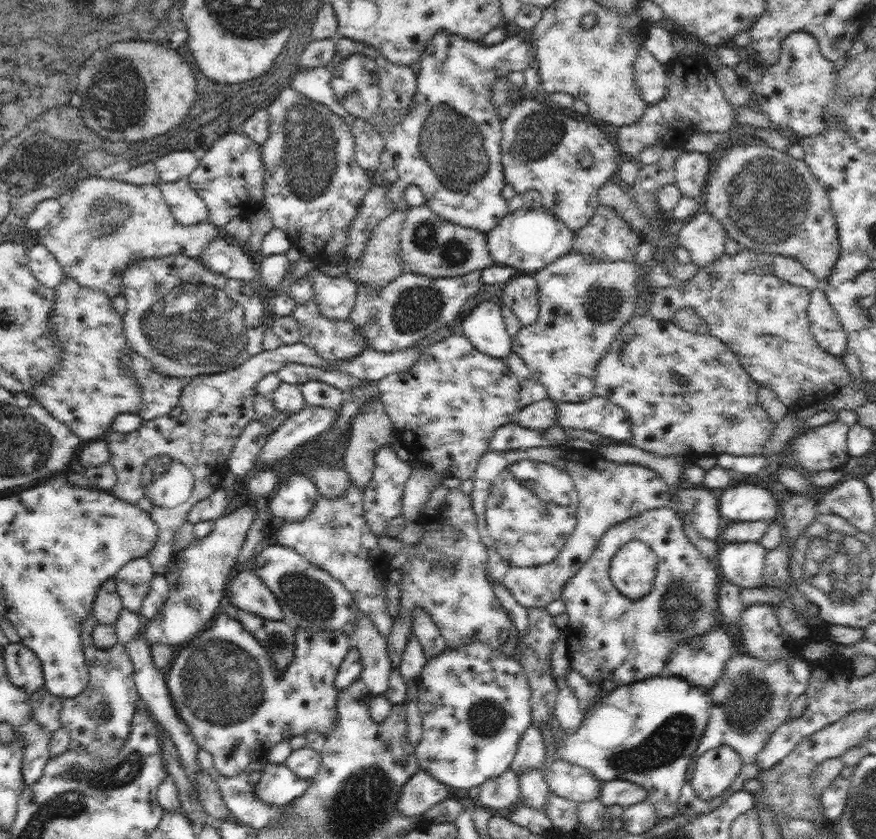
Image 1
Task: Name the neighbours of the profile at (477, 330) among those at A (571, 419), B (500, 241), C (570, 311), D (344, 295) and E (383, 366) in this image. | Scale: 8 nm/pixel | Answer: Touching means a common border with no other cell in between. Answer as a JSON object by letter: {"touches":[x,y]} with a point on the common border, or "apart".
{"A":"apart","B":"apart","C":{"touches":[512,344]},"D":"apart","E":"apart"}

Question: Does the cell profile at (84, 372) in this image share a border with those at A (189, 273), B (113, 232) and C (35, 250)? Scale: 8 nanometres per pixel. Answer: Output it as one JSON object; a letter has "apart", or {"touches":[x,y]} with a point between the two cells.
{"A":{"touches":[123,332]},"B":{"touches":[88,287]},"C":{"touches":[59,283]}}

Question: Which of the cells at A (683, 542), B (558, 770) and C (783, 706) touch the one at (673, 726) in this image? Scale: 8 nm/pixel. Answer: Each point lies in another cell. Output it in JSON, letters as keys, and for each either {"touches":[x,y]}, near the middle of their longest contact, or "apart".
{"A":{"touches":[633,682]},"B":{"touches":[581,767]},"C":{"touches":[695,751]}}

